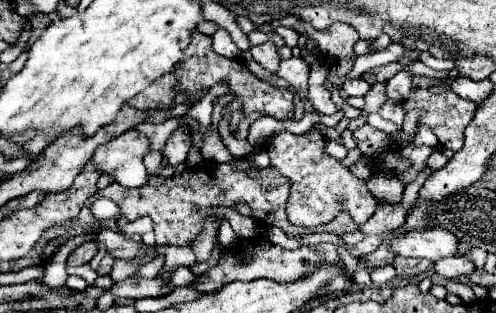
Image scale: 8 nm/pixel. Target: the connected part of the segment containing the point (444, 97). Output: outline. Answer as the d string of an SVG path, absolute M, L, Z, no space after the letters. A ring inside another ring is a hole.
M413 77L413 89L409 93L409 99L403 101L405 113L413 111L413 109L421 109L423 115L419 117L419 125L427 125L441 141L443 147L451 149L451 151L459 151L463 147L463 131L467 127L467 123L471 121L471 115L475 113L477 105L471 103L469 99L463 99L455 93L451 93L451 83L455 79L447 77L447 79L431 79L431 77ZM433 87L441 87L441 93L433 93Z

